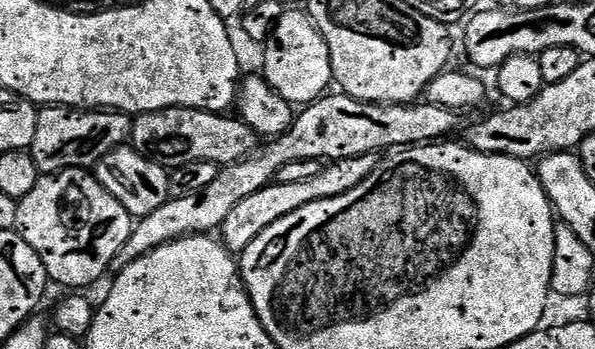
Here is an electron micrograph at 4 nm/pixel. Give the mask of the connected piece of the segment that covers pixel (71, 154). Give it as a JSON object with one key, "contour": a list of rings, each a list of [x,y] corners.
{"contour":[[[47,106],[37,111],[31,153],[42,174],[93,168],[103,156],[126,145],[133,133],[133,118],[116,110],[86,110],[71,106]]]}

